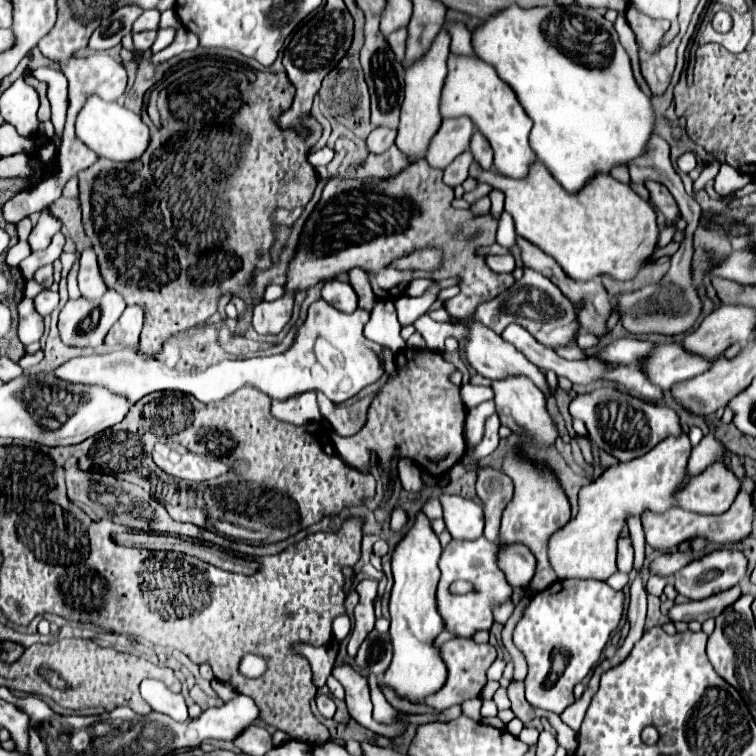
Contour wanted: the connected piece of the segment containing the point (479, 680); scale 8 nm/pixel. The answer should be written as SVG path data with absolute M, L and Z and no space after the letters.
M454 638L454 640L448 640L446 644L442 644L442 656L446 660L446 666L450 668L450 678L446 680L446 688L442 688L442 692L438 692L438 696L434 696L434 700L426 700L426 704L434 706L438 710L446 710L454 704L462 704L468 698L480 696L480 692L486 684L484 668L488 668L494 662L496 648L490 642L476 644L472 638Z

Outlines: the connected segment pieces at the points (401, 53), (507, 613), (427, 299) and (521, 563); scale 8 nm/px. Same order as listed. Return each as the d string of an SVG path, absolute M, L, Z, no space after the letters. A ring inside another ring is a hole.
M398 28L388 36L388 42L392 44L398 60L404 60L406 56L406 40L408 40L408 28Z
M508 600L506 604L502 604L502 606L498 606L498 608L494 610L494 620L504 626L504 624L508 622L508 618L512 616L512 610L514 610L514 604L512 604L512 600Z
M454 278L452 280L444 280L444 282L438 282L434 288L430 288L426 294L418 296L418 298L410 298L408 295L404 295L395 301L395 308L397 316L401 325L414 324L420 316L424 316L430 306L434 304L436 300L436 294L438 294L438 288L444 288L444 286L452 286Z
M514 544L506 550L502 550L500 568L506 574L506 580L512 588L526 590L536 574L536 558L532 556L532 552L526 546Z

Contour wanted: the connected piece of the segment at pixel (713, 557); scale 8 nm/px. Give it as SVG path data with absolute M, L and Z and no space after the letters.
M716 550L692 560L674 574L674 588L690 600L702 600L732 588L746 572L746 558L740 550Z

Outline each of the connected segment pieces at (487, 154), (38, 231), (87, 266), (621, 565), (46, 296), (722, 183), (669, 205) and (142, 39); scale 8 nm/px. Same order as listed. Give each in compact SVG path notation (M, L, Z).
M476 130L472 136L472 144L470 144L470 152L474 156L474 160L484 168L490 170L492 168L492 148L488 144L488 140Z
M44 208L40 222L34 226L34 230L30 234L30 248L32 248L32 252L48 248L48 244L50 244L50 240L52 240L52 236L56 232L60 232L60 222L50 216L48 208Z
M92 248L82 250L80 270L78 270L78 286L86 300L98 300L106 294L106 284L98 272L96 254Z
M622 538L618 542L618 570L624 574L630 574L634 568L634 550L630 544L630 538Z
M46 290L34 298L34 306L36 306L40 316L50 316L52 310L58 306L58 294Z
M722 163L720 170L715 177L715 191L718 194L722 194L722 196L729 196L732 192L736 192L738 188L742 188L742 186L746 186L748 182L750 182L752 178L748 178L748 176L740 176L740 172L738 170L734 170L732 166L729 164Z
M646 182L646 188L650 190L650 200L654 202L654 206L668 218L668 222L672 222L680 210L674 196L668 192L668 188L658 182Z
M156 30L138 32L138 34L132 34L132 38L134 38L134 46L136 46L136 50L144 52L144 50L148 50L148 48L152 46L152 42L154 42L154 38L156 38Z

